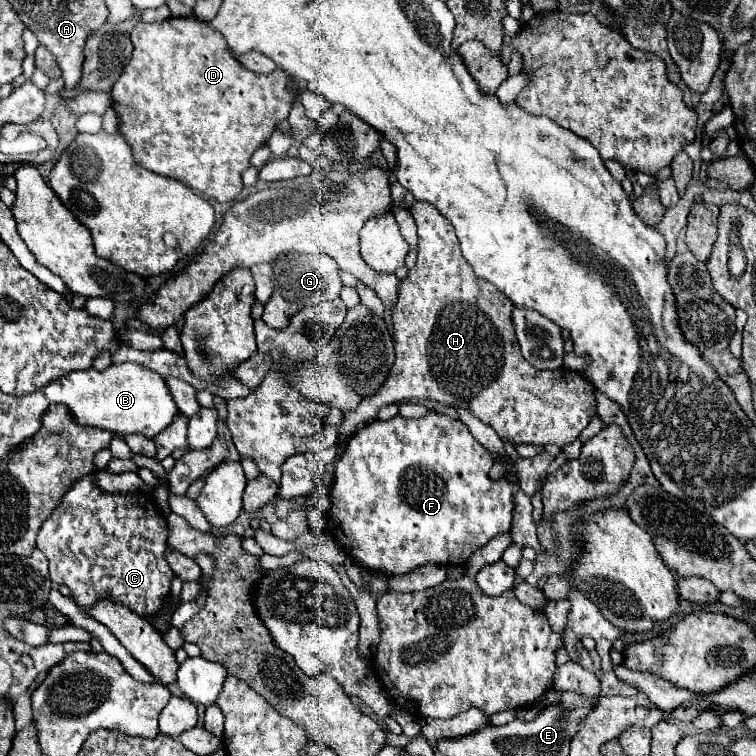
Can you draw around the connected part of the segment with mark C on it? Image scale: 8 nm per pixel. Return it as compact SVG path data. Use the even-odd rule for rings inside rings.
M85 475L85 479L77 481L57 505L53 515L43 523L37 535L37 549L49 559L49 577L53 585L67 585L73 601L81 609L91 609L101 599L111 599L127 607L129 611L149 617L155 615L165 597L169 595L171 581L175 573L171 571L165 551L167 551L167 521L165 515L155 507L153 497L145 493L121 495L121 493L105 493L97 487L97 475Z

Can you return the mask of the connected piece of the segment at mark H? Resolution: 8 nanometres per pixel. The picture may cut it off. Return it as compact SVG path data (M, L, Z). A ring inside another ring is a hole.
M415 201L409 211L419 227L419 247L417 263L409 269L409 277L401 281L399 301L391 313L395 331L395 363L385 387L381 387L373 397L363 399L355 411L347 411L343 415L343 421L337 425L339 439L351 437L365 427L365 423L375 421L381 405L431 399L471 411L479 421L491 425L497 435L509 443L555 443L559 449L573 443L597 415L593 383L581 371L571 371L565 367L555 371L539 371L527 363L517 347L517 337L513 331L511 313L515 305L509 303L509 299L505 299L505 295L501 295L489 281L475 277L473 269L461 255L453 225L445 221L437 209L423 201Z

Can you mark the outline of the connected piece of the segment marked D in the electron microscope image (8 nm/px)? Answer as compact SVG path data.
M169 17L161 23L139 23L133 29L131 43L131 61L117 79L111 97L113 109L119 115L121 135L133 147L137 163L159 175L179 179L187 187L217 201L235 199L243 189L241 173L249 167L251 155L267 143L269 133L291 111L291 93L287 91L289 75L281 69L271 75L247 71L233 59L223 37L197 19Z

